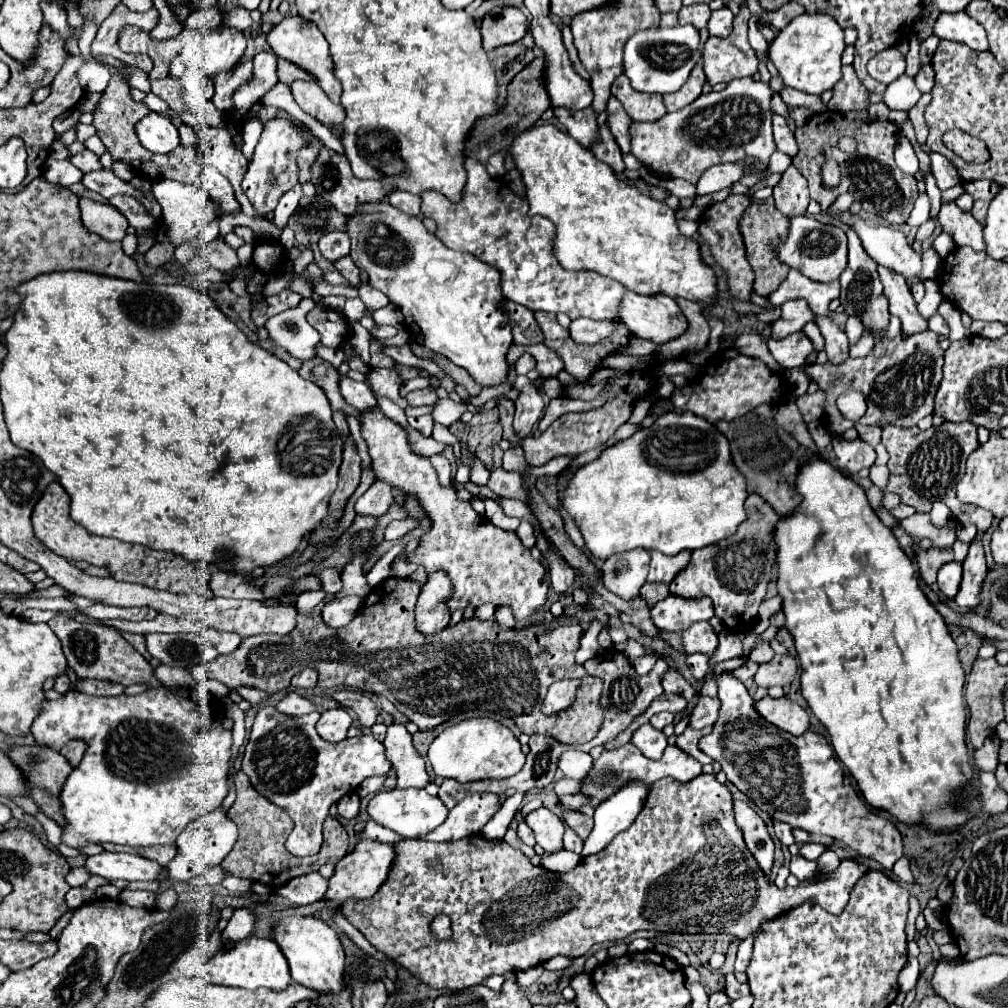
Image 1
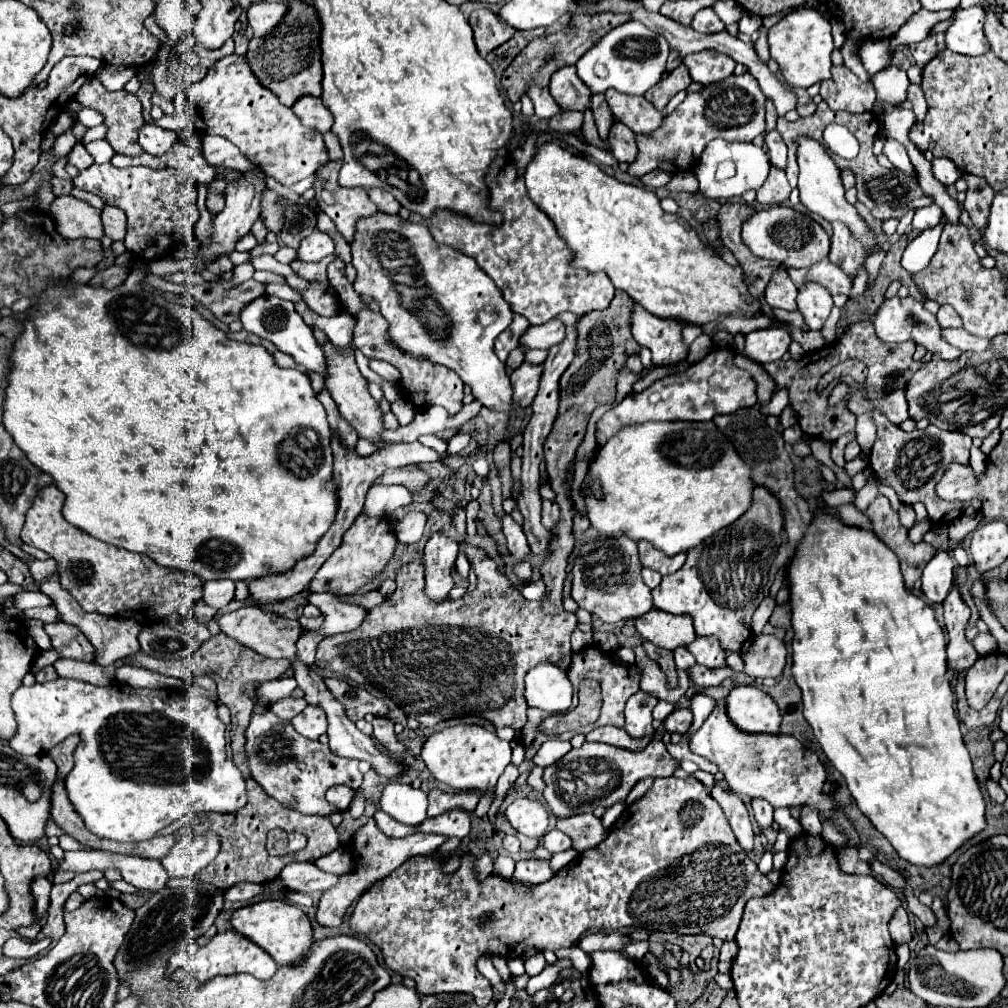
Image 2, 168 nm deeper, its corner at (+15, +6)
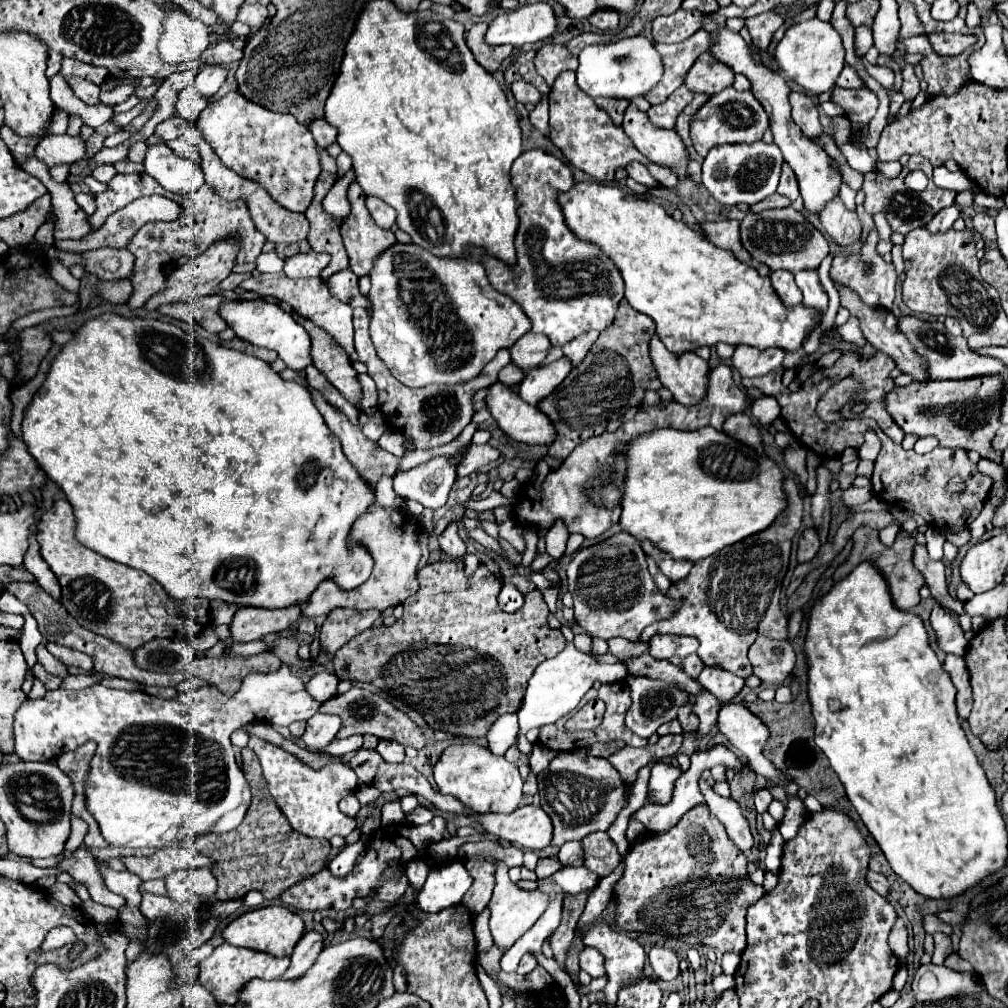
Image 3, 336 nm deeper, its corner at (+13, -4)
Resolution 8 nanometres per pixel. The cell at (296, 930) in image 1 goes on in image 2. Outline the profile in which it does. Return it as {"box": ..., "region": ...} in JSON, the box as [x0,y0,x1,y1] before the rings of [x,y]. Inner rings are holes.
{"box":[231,898,315,966],"region":[[[273,898],[239,908],[231,916],[231,924],[239,934],[247,936],[255,944],[259,944],[267,954],[271,954],[271,958],[279,966],[303,964],[305,956],[309,954],[309,948],[315,942],[315,930],[311,926],[311,920],[307,918],[307,914],[303,910],[299,910],[297,906],[291,906],[281,900],[273,900]]]}

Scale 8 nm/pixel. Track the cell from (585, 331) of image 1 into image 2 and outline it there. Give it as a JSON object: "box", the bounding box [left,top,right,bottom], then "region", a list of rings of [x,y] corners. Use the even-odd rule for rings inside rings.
{"box":[521,320,565,348],"region":[[[549,320],[543,326],[529,326],[527,332],[521,336],[521,344],[529,348],[551,348],[553,344],[565,338],[565,324],[561,320]]]}

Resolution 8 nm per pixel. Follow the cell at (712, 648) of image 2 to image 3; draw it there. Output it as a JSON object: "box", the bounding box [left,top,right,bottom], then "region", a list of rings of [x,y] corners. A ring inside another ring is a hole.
{"box":[699,666,745,704],"region":[[[705,666],[701,676],[699,676],[699,684],[705,690],[709,690],[715,698],[719,698],[721,702],[727,704],[727,702],[733,702],[739,696],[739,692],[745,686],[745,680],[727,672],[727,670]]]}

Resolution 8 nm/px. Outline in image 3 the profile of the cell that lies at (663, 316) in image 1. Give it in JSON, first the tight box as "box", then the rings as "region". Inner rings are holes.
{"box":[651,336,709,406],"region":[[[657,336],[651,340],[651,358],[661,384],[673,392],[679,404],[691,406],[705,398],[709,364],[703,358],[693,352],[679,358],[671,354]]]}

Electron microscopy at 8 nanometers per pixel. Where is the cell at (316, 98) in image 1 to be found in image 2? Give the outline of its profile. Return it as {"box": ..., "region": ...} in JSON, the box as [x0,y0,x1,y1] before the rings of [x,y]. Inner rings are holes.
{"box":[291,96,333,134],"region":[[[301,96],[301,100],[297,100],[297,104],[291,106],[291,110],[307,128],[315,128],[325,134],[333,126],[333,114],[317,96]]]}

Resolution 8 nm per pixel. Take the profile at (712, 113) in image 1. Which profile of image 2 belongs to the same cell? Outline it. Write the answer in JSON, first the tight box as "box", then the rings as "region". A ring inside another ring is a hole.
{"box":[629,74,765,178],"region":[[[749,74],[729,76],[721,82],[705,86],[701,92],[687,94],[687,98],[663,118],[663,126],[653,134],[635,134],[637,160],[629,166],[629,174],[639,178],[651,170],[679,174],[693,170],[705,144],[715,138],[731,142],[753,142],[765,130],[765,96],[757,80]]]}

